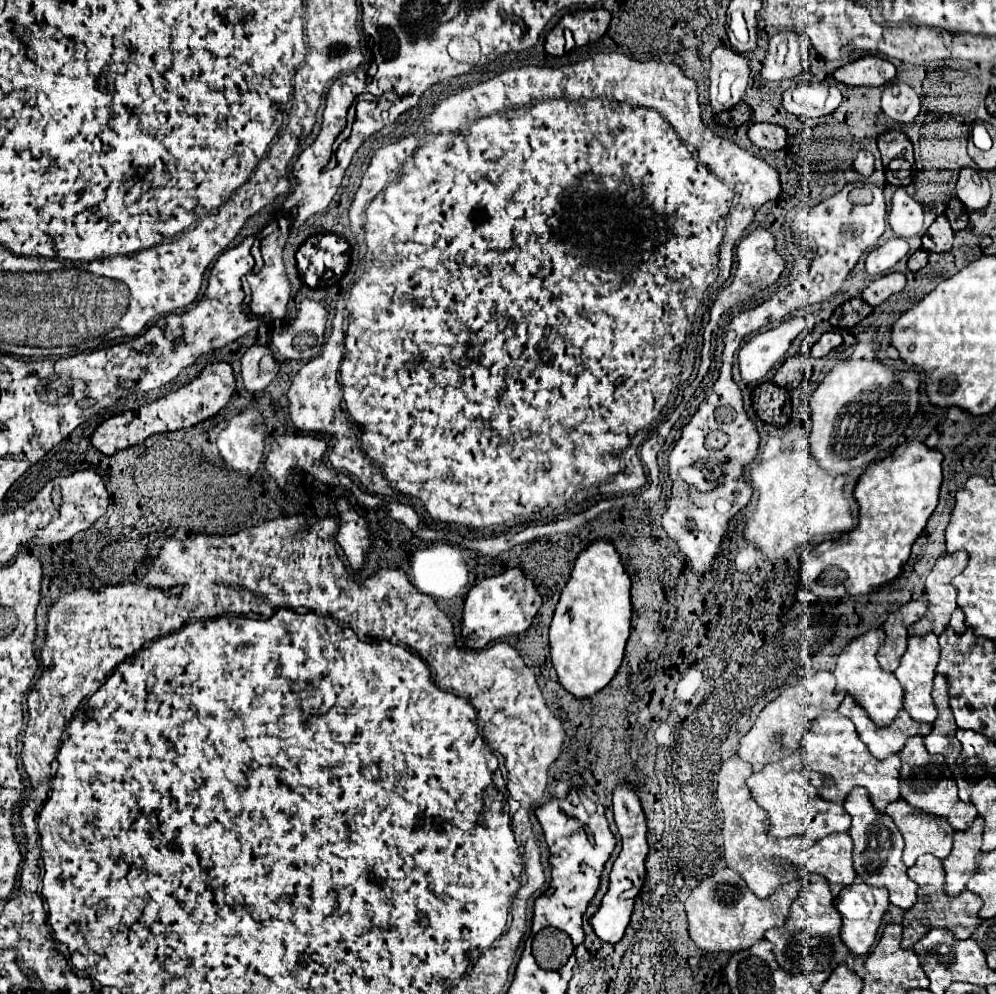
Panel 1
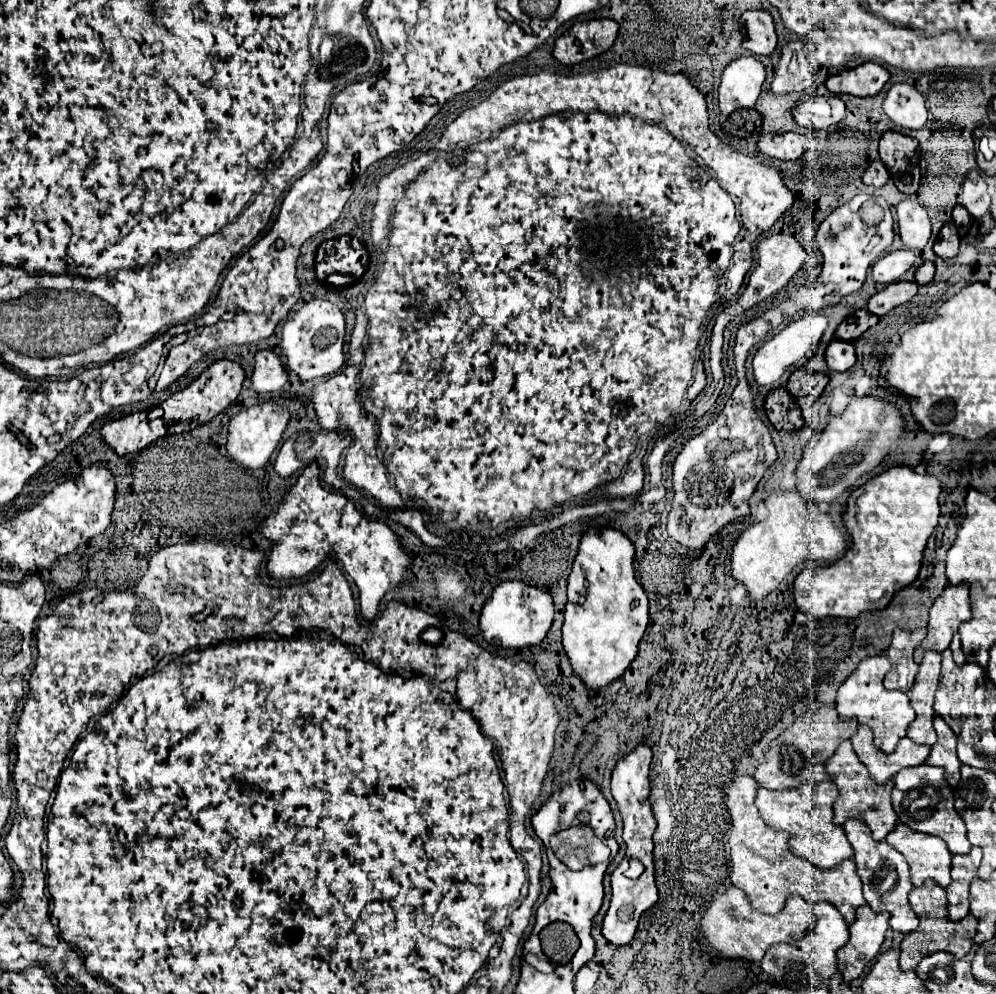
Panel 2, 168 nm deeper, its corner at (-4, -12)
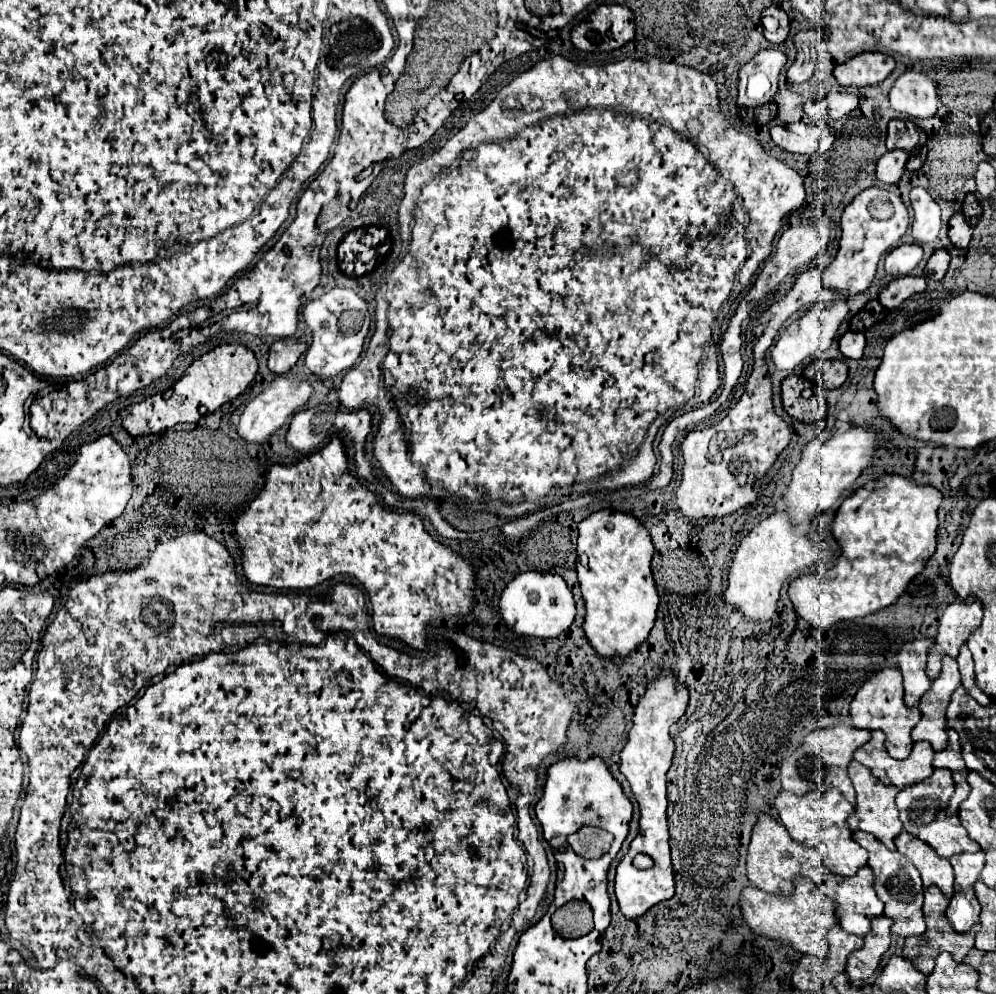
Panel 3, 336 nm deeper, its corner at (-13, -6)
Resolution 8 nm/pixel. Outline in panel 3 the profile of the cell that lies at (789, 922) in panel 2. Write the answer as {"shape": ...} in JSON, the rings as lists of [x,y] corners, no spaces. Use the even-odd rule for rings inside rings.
{"shape":[[[798,878],[796,886],[794,886],[794,894],[790,898],[780,898],[776,894],[766,894],[754,886],[748,886],[740,892],[740,914],[746,922],[746,926],[754,932],[754,934],[760,934],[764,938],[772,938],[784,946],[790,946],[802,954],[812,954],[812,956],[818,956],[818,958],[826,958],[828,954],[828,940],[826,940],[826,934],[828,930],[832,928],[832,924],[838,922],[838,918],[834,916],[834,902],[828,902],[828,898],[816,888],[816,884],[808,878]]]}

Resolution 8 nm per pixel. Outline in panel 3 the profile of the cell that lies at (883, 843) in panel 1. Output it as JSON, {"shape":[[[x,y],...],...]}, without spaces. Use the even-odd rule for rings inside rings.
{"shape":[[[854,832],[852,838],[862,848],[866,848],[868,854],[870,854],[868,866],[874,872],[874,890],[876,890],[878,898],[884,902],[884,914],[894,920],[892,932],[896,936],[904,936],[904,938],[924,934],[924,930],[926,930],[924,916],[922,916],[922,894],[924,894],[924,886],[922,886],[922,880],[920,880],[920,872],[898,850],[892,852],[892,850],[884,848],[884,844],[880,844],[878,838],[872,838],[872,834]]]}

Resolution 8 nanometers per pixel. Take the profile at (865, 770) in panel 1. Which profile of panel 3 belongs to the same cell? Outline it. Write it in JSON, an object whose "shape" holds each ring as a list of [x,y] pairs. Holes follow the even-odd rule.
{"shape":[[[852,760],[848,764],[848,774],[852,780],[852,786],[856,790],[856,808],[854,814],[848,816],[848,828],[852,832],[862,830],[862,832],[870,832],[874,834],[888,850],[894,850],[894,838],[900,834],[902,830],[902,822],[898,818],[898,810],[894,804],[894,798],[898,794],[896,786],[884,786],[884,782],[880,782],[880,778],[876,778],[872,774],[872,770],[866,770],[864,764]]]}

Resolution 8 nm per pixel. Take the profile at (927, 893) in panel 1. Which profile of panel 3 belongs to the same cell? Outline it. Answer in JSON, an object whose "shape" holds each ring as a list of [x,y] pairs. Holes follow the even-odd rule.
{"shape":[[[928,886],[924,890],[924,918],[926,918],[926,932],[920,938],[908,938],[904,944],[904,956],[908,960],[912,960],[914,966],[918,966],[920,972],[930,974],[934,968],[934,960],[938,954],[942,954],[944,950],[952,954],[952,958],[956,962],[964,962],[966,954],[974,948],[974,938],[980,930],[980,924],[976,924],[970,932],[956,932],[952,930],[948,918],[946,918],[946,906],[948,906],[948,896],[942,894],[942,890],[938,886]]]}

